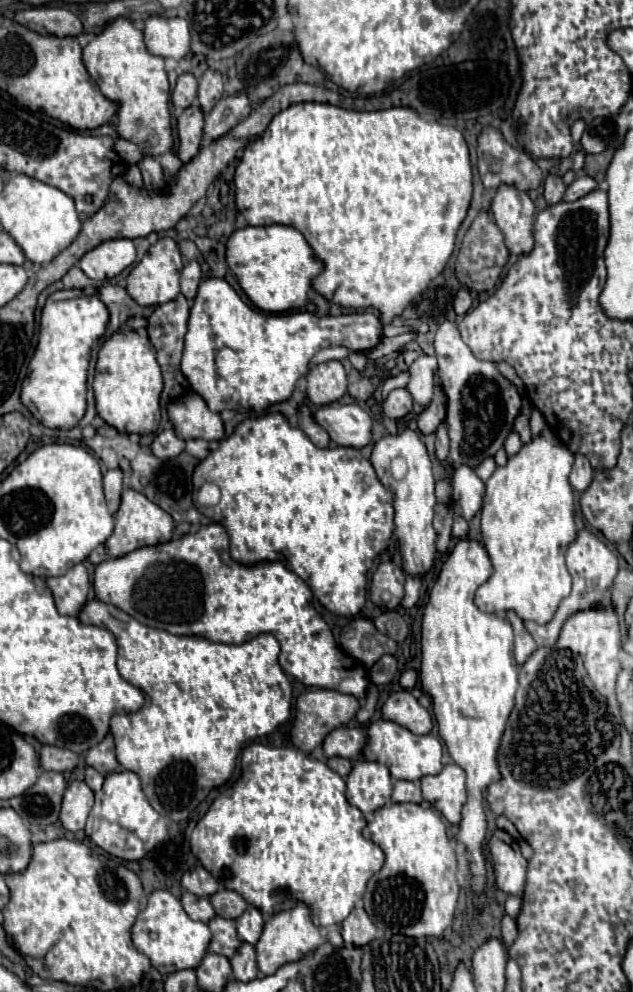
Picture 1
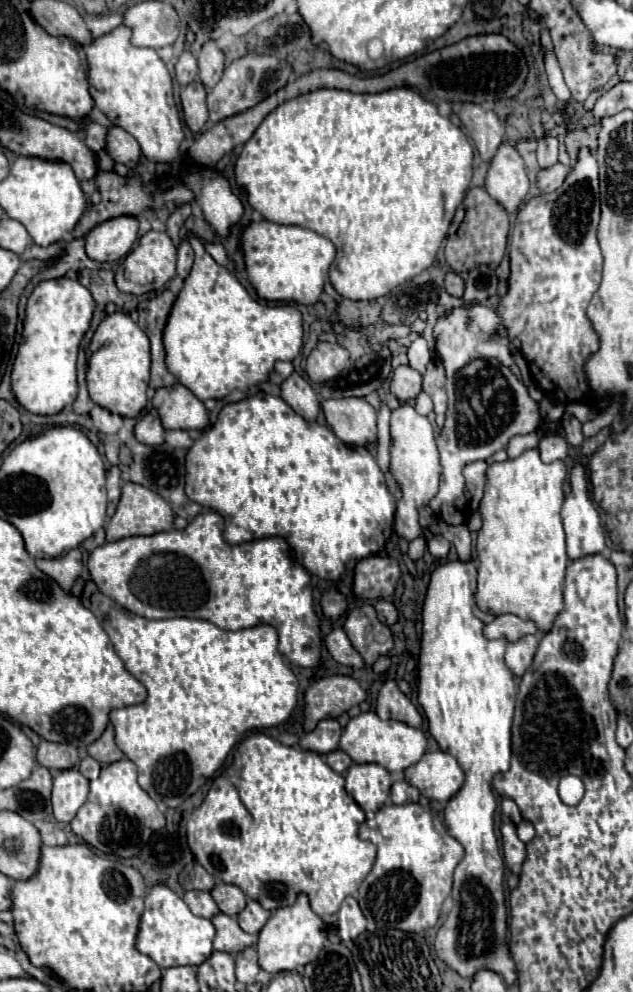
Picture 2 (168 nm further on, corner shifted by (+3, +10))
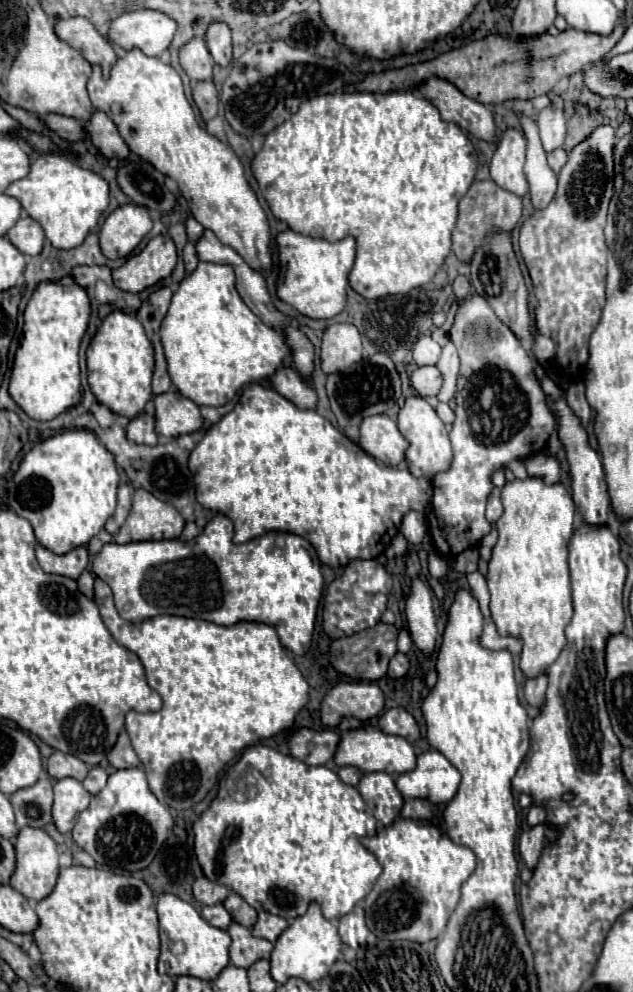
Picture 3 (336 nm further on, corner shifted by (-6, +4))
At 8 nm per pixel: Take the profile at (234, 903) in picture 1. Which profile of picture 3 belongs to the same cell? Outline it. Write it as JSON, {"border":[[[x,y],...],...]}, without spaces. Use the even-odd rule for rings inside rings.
{"border":[[[230,892],[228,898],[222,904],[228,910],[228,914],[232,914],[234,922],[238,922],[238,924],[242,924],[246,928],[252,928],[256,924],[256,910],[244,898],[240,898],[238,894]]]}

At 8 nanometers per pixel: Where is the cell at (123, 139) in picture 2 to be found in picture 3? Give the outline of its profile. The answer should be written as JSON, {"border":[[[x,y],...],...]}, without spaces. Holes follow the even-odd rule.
{"border":[[[94,110],[92,116],[84,124],[84,132],[88,140],[106,156],[106,158],[116,158],[124,160],[128,158],[128,146],[120,138],[114,122],[100,110]]]}

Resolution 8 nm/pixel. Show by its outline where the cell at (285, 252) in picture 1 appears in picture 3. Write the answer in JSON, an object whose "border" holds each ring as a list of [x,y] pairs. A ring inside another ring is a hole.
{"border":[[[286,230],[278,234],[278,252],[280,264],[286,266],[284,278],[278,282],[278,298],[308,318],[334,318],[346,306],[348,274],[356,258],[356,242],[352,236],[346,236],[338,242],[328,242],[322,238],[312,238]]]}

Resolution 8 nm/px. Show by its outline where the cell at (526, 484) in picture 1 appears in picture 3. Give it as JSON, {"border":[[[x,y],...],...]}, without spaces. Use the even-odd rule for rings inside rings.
{"border":[[[540,478],[508,482],[502,488],[502,504],[504,514],[496,522],[498,542],[486,574],[490,612],[500,636],[522,640],[520,670],[526,678],[536,678],[566,646],[564,628],[572,620],[568,542],[576,508],[562,484],[548,486]]]}

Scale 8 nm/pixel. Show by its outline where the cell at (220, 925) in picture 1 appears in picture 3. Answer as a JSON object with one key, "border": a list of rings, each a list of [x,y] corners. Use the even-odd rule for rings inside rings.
{"border":[[[236,922],[230,924],[228,934],[232,936],[230,962],[238,968],[250,968],[258,960],[268,960],[270,952],[274,950],[272,942],[254,938],[246,926],[240,926]]]}

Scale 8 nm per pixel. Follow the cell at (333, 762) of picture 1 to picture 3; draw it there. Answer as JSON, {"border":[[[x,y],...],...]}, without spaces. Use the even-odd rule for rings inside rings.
{"border":[[[344,766],[344,768],[340,768],[338,774],[340,774],[340,778],[342,778],[344,782],[348,782],[350,786],[356,786],[356,784],[360,782],[360,778],[362,778],[362,772],[360,772],[358,768],[352,768],[352,766]]]}

